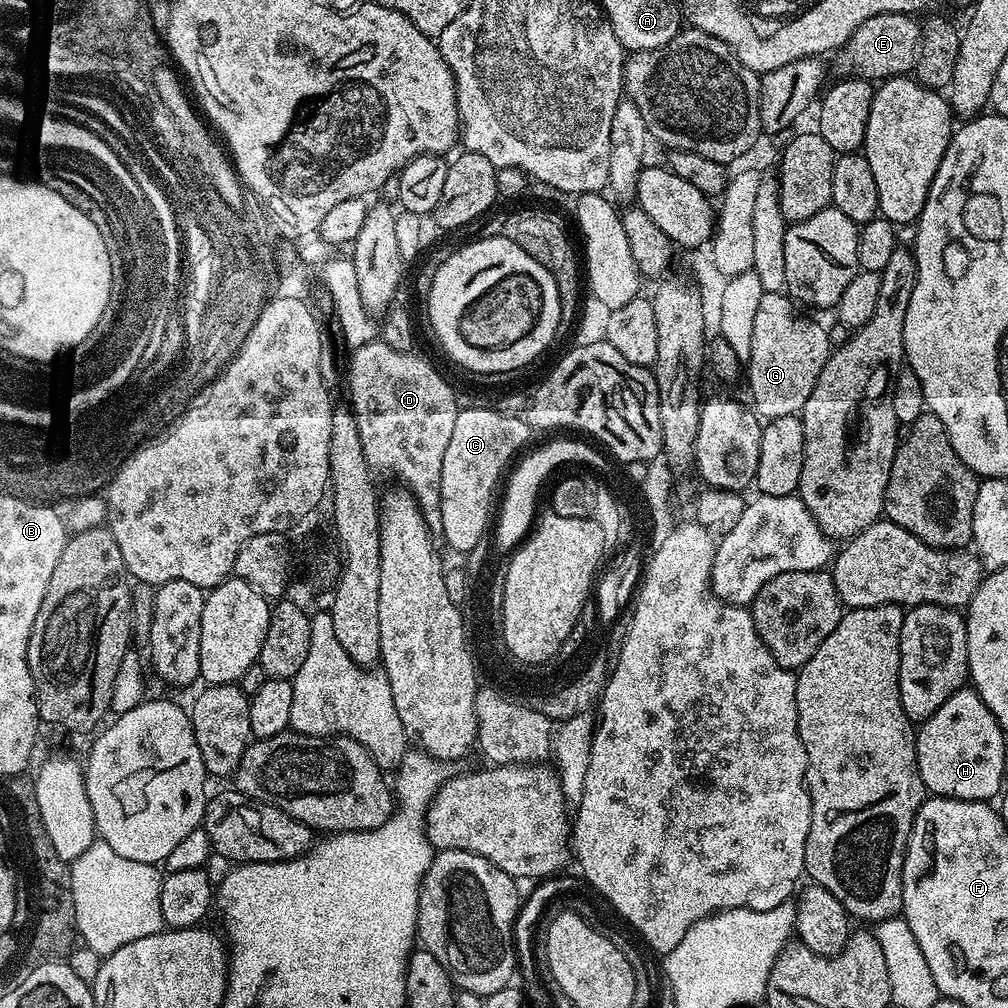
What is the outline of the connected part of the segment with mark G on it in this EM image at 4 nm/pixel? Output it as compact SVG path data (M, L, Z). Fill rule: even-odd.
M783 291L764 292L762 302L758 302L758 314L754 314L754 334L750 341L750 358L746 361L746 380L748 376L748 388L752 391L751 407L765 421L803 412L806 398L810 398L810 390L814 390L814 382L818 382L818 374L822 374L822 366L826 366L834 347L829 339L829 329L803 316L799 310L797 301Z

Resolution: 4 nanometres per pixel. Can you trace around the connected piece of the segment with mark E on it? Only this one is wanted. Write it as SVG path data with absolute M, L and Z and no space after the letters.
M891 12L866 18L858 30L844 43L840 64L848 72L866 79L883 82L890 76L911 73L916 67L922 52L922 28L915 24L913 17L906 12Z

